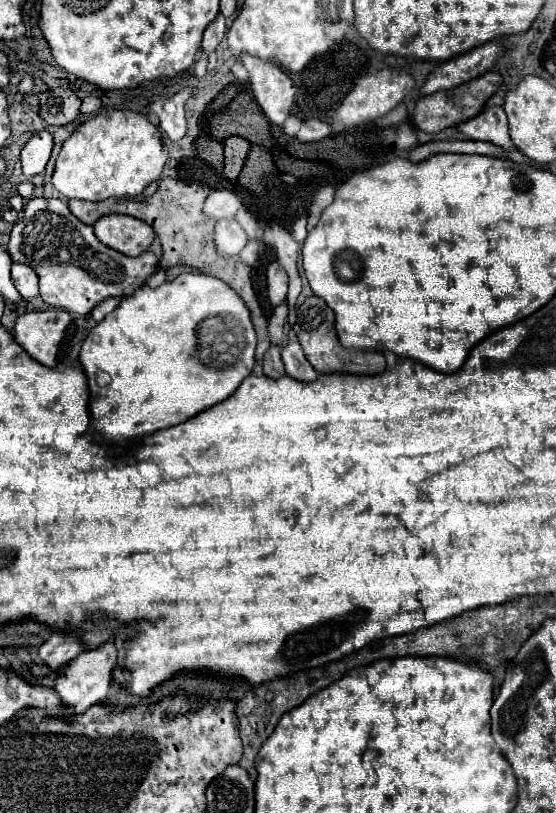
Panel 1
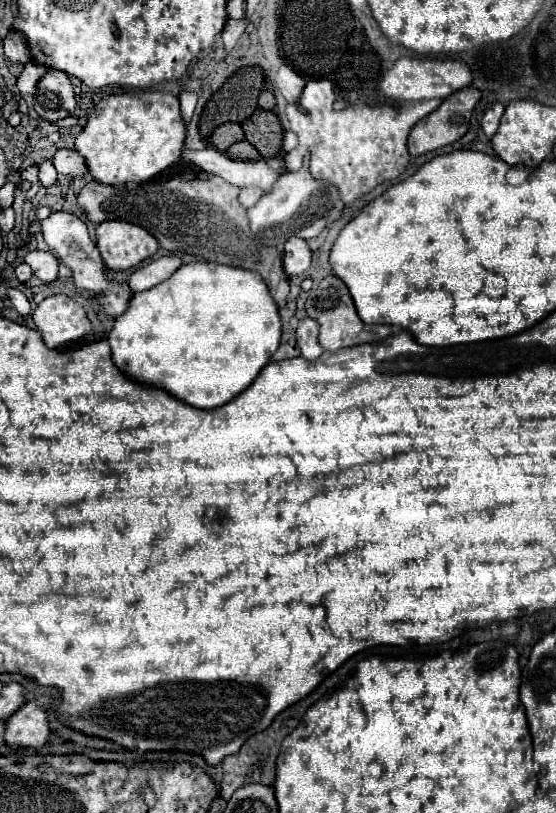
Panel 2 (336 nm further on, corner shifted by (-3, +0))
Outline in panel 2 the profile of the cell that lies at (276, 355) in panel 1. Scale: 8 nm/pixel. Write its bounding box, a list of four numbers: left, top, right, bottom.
[272,331,300,361]

